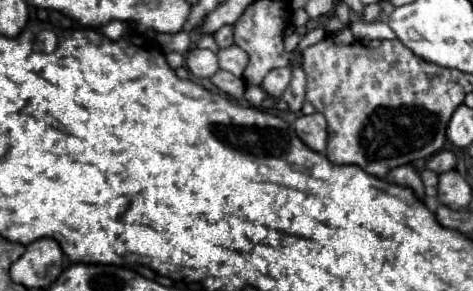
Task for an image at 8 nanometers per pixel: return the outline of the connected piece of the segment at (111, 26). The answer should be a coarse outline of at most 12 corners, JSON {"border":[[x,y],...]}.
{"border":[[112,21],[101,27],[110,40],[127,33],[127,23]]}

